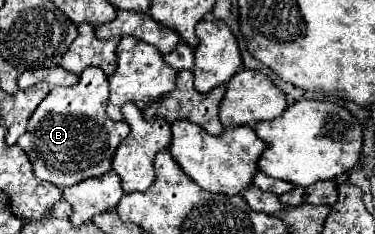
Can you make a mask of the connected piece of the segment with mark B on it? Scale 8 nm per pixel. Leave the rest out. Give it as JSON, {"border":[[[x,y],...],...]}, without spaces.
{"border":[[[88,67],[74,87],[54,87],[46,95],[46,99],[36,107],[36,113],[32,113],[26,133],[18,139],[18,145],[26,151],[34,175],[38,179],[50,181],[58,189],[64,189],[88,177],[100,177],[112,169],[114,151],[120,145],[120,141],[128,137],[130,129],[124,121],[116,123],[106,115],[106,103],[108,103],[108,77],[100,67]]]}

